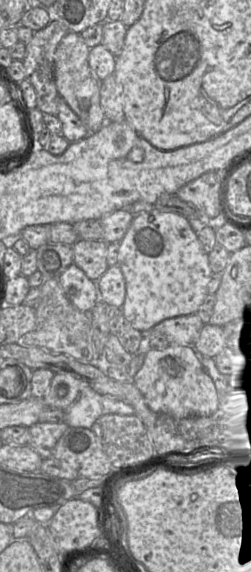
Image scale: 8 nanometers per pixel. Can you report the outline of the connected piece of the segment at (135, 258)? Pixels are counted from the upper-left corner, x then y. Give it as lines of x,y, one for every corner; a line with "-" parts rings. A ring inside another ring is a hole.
161,210
134,215
128,231
119,242
118,267
126,284
121,310
127,323
140,332
147,332
167,319
196,314
208,295
212,278
208,254
203,250
188,219
178,213

